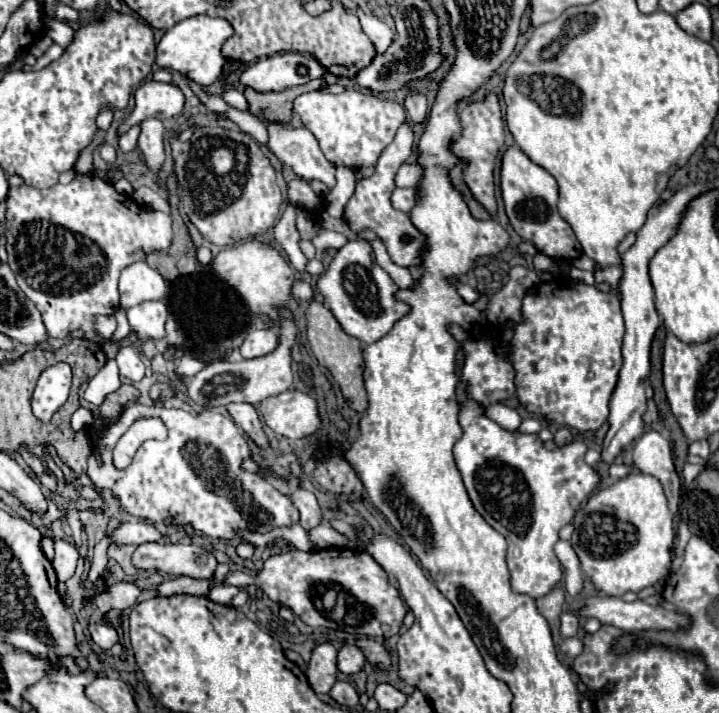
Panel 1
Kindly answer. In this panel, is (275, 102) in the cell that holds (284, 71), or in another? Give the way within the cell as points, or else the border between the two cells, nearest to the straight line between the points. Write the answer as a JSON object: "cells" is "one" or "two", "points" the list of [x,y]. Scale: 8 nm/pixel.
{"cells":"two","points":[[245,88],[251,87],[260,93],[285,91],[290,87],[300,86],[304,83],[309,83],[312,79],[320,78],[327,70]]}

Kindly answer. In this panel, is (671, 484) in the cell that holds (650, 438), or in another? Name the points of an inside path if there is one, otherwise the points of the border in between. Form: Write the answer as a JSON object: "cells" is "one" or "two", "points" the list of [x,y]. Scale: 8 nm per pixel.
{"cells":"one","points":[[647,459]]}

